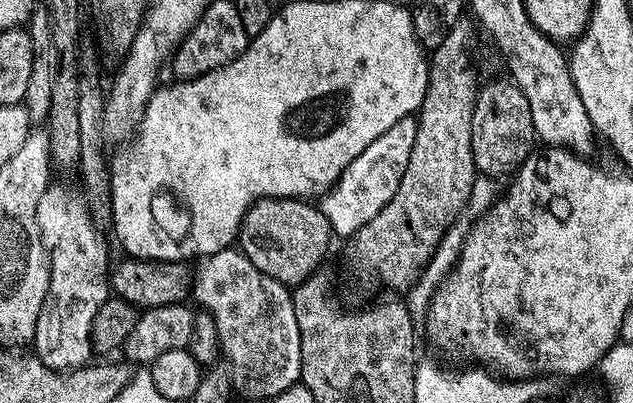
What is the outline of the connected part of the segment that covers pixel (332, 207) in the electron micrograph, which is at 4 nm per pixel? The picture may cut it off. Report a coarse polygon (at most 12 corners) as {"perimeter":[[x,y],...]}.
{"perimeter":[[418,119],[395,122],[320,197],[338,237],[393,198]]}

